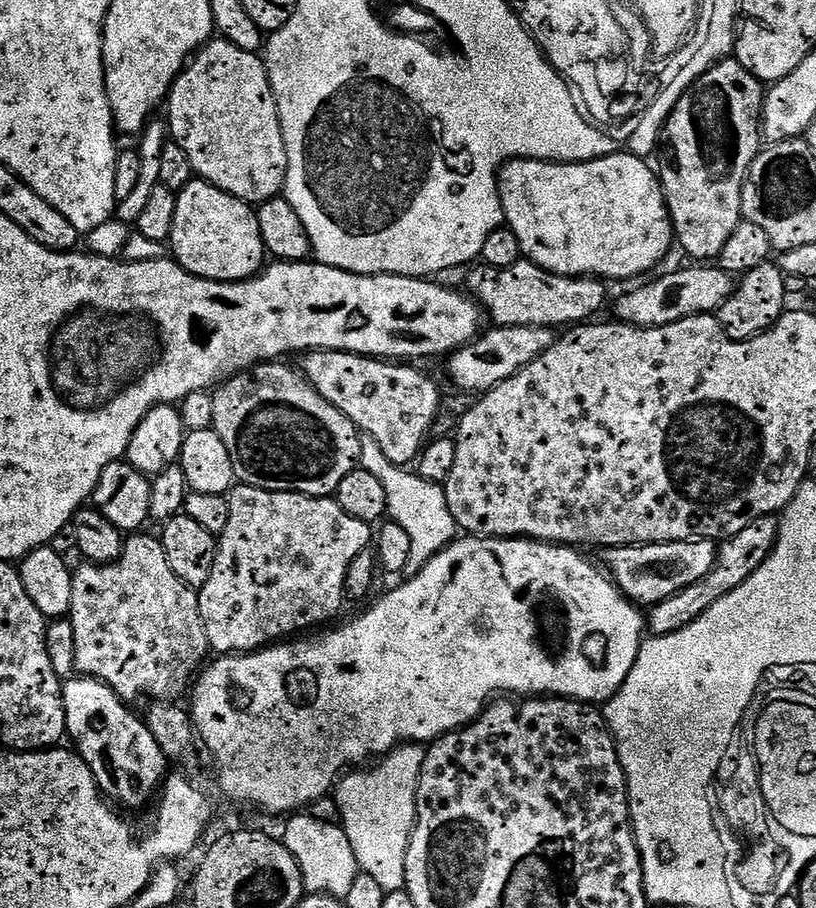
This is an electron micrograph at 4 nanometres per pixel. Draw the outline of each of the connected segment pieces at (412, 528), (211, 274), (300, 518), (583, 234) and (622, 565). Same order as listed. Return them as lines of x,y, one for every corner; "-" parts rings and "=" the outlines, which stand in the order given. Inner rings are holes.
403,469
402,488
385,490
387,515
393,523
402,526
406,534
410,534
410,562
407,571
415,574
458,536
456,523
450,514
450,506
446,506
444,485
430,483
429,480
422,479
419,473
=
199,178
192,179
176,197
170,252
190,274
222,282
249,280
266,264
256,208
=
237,483
232,491
227,493
227,498
230,506
230,518
226,521
226,530
218,537
214,568
210,570
210,578
206,582
206,586
202,586
198,590
200,617
206,626
209,649
221,657
257,652
260,649
287,641
297,634
307,633
304,632
307,628
316,628
319,624
334,619
339,614
340,607
346,604
344,583
346,582
347,572
350,570
350,564
358,557
360,551
367,549
373,543
373,525
362,522
358,518
350,518
350,514
346,514
346,510
342,510
342,506
334,498
303,496
297,492
271,492
241,483
=
627,150
613,152
607,156
600,156
597,160
583,162
549,162
547,160
509,160
498,173
500,186
500,201
504,211
504,224
514,234
518,234
521,253
538,267
556,276
594,276
605,282
612,280
632,280
635,276
647,277
651,268
656,268
664,260
664,255
674,248
674,233
672,218
668,214
668,203
664,200
664,191
660,185
659,175
647,164
647,159
633,156
=
683,540
669,544
638,544
634,548
610,548
603,556
616,587
635,605
653,606
706,579
716,565
717,549
710,540

